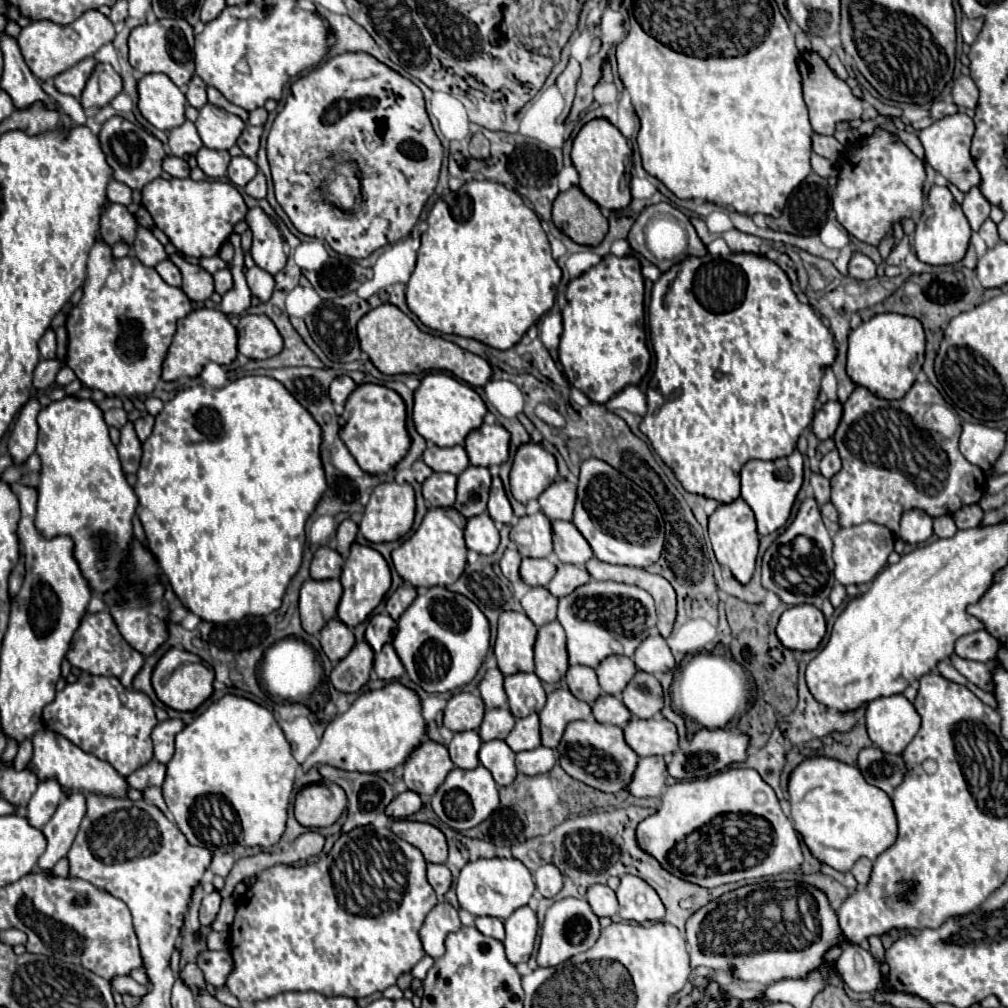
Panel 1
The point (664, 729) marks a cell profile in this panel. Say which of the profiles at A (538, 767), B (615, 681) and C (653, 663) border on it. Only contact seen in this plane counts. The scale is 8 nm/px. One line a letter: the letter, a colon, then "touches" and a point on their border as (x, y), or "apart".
A: apart
B: apart
C: apart

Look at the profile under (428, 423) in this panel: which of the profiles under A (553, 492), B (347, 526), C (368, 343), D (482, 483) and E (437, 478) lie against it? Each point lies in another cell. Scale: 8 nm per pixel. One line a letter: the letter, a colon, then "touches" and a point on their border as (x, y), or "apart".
A: apart
B: apart
C: touches (449, 374)
D: apart
E: apart

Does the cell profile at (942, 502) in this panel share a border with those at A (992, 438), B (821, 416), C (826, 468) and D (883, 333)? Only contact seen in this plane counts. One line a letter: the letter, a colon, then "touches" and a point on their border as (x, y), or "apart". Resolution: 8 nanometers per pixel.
A: touches (969, 461)
B: touches (839, 421)
C: touches (840, 461)
D: touches (883, 397)

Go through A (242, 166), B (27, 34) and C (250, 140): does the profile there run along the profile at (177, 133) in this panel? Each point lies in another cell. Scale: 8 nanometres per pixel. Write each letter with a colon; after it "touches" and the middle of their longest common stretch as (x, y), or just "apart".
A: apart
B: apart
C: apart

